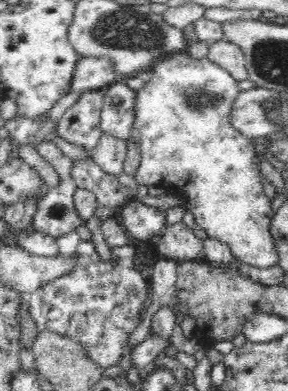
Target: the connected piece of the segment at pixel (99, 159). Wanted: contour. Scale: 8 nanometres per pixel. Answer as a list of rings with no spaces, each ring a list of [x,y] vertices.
[[[104,132],[99,145],[92,152],[92,158],[107,174],[119,175],[124,172],[128,154],[128,141]]]

